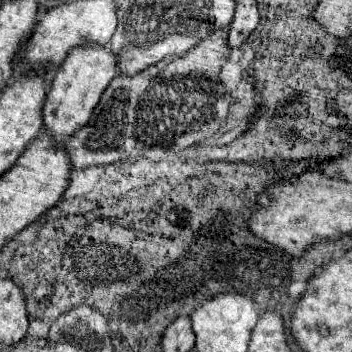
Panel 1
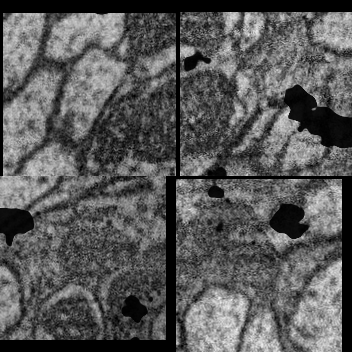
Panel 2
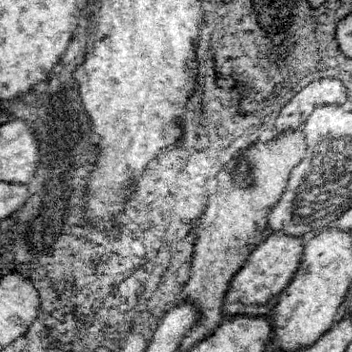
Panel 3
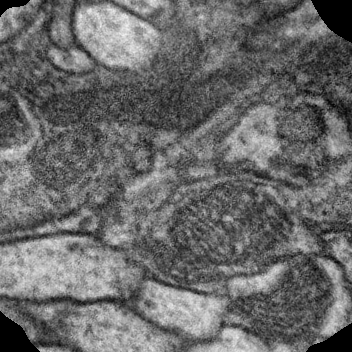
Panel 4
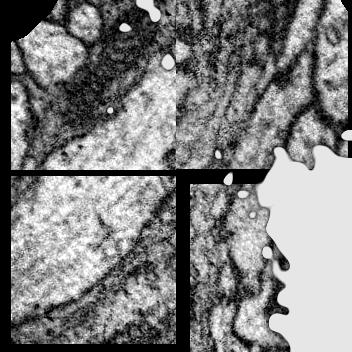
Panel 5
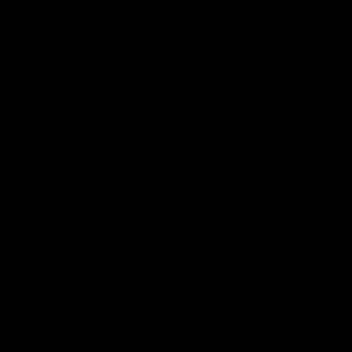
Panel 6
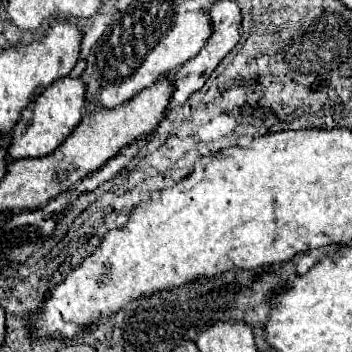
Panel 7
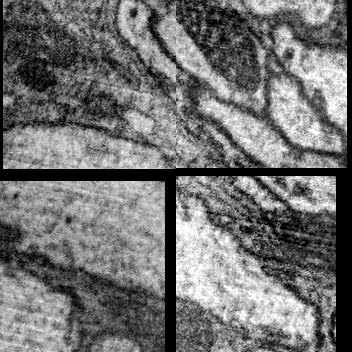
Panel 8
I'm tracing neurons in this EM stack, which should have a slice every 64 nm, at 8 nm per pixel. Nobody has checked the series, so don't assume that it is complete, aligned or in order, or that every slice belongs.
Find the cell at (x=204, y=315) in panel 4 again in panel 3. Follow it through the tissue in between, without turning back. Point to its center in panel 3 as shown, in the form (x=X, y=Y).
(x=252, y=289)

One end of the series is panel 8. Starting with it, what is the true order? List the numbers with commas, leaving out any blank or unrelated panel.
8, 7, 5, 3, 1, 2, 4

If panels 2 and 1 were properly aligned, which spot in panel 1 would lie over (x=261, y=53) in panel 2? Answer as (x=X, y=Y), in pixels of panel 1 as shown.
(x=257, y=42)

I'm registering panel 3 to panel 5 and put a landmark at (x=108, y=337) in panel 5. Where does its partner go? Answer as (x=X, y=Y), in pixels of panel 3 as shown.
(x=251, y=4)

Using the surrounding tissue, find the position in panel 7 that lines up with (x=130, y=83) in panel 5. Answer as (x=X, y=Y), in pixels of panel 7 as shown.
(x=177, y=280)

